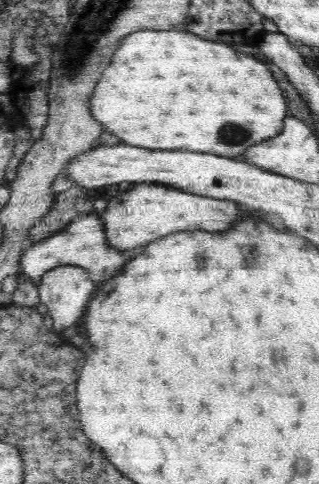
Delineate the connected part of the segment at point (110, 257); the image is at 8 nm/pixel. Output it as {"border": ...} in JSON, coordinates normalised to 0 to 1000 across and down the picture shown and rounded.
{"border":[[[273,440],[223,457],[191,479],[172,481],[113,502],[85,502],[60,541],[63,558],[110,587],[129,583],[132,570],[172,552],[254,552],[279,564],[288,581],[317,587],[367,570],[382,550],[398,543],[386,517],[342,512],[332,502],[323,457],[304,440]]]}

